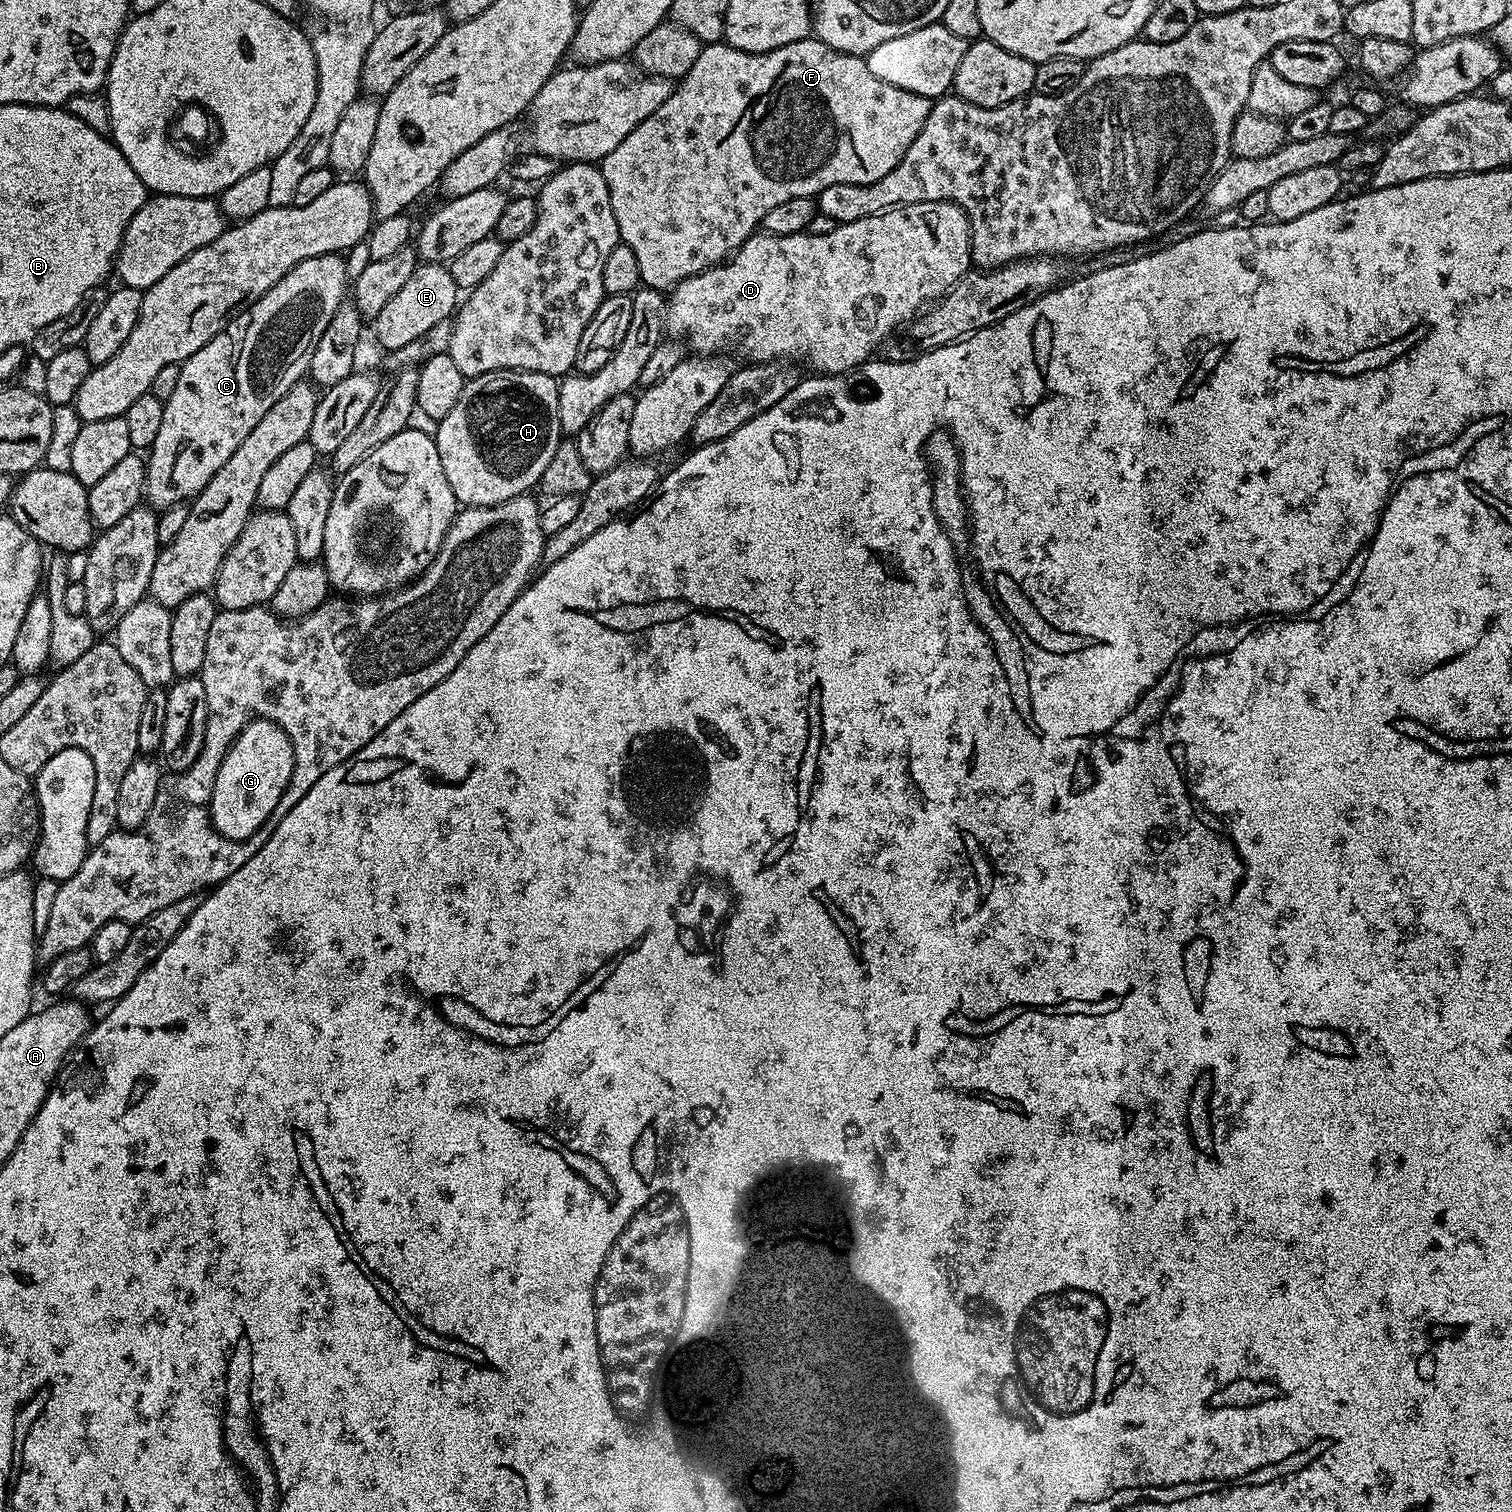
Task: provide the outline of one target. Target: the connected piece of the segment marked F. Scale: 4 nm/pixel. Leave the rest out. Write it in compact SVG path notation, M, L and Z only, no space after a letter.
M815 38L790 42L775 48L773 52L743 52L727 42L703 45L694 66L690 66L686 75L673 87L670 98L666 98L666 102L662 102L662 106L658 106L658 110L654 110L646 122L630 130L618 147L606 154L598 164L602 178L606 178L606 190L610 190L610 206L614 210L614 222L618 222L621 241L630 246L634 259L638 261L641 285L671 290L686 278L729 259L736 249L744 245L746 238L750 238L761 227L766 214L790 198L815 198L822 190L826 190L826 186L869 184L878 182L878 178L886 178L886 174L890 174L890 170L902 162L906 150L910 150L910 142L918 138L922 126L926 126L932 105L929 97L890 86L890 82L882 82L882 78L874 78L865 57L836 52Z

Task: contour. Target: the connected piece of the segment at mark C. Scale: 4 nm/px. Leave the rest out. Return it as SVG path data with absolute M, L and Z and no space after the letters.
M333 254L318 258L306 258L302 262L298 262L298 266L294 266L294 270L290 270L278 283L270 286L270 290L266 290L266 294L262 294L262 298L258 298L253 304L237 312L218 335L210 338L210 342L206 342L206 346L202 346L202 350L190 354L190 358L186 358L180 365L178 383L174 385L174 394L170 394L170 398L164 401L162 426L158 430L158 438L154 438L152 447L146 456L146 500L153 509L163 510L175 504L195 500L196 495L206 486L206 482L210 482L210 478L214 478L214 474L218 474L218 470L222 470L226 458L230 458L230 454L234 454L234 450L238 450L238 446L242 446L246 434L250 434L250 430L254 430L254 426L258 426L258 422L262 422L266 410L270 410L270 406L274 406L274 402L278 402L278 398L282 398L282 394L286 394L286 390L290 390L308 376L308 367L314 358L314 346L318 346L318 338L322 338L326 326L330 326L330 318L334 318L338 306L345 303L346 293L350 288L350 272L348 276L348 268L344 265L344 259L343 255Z

